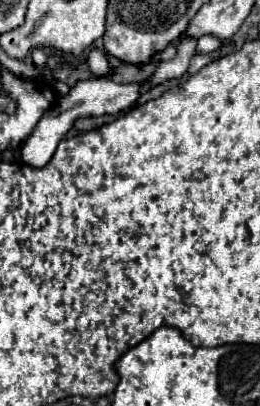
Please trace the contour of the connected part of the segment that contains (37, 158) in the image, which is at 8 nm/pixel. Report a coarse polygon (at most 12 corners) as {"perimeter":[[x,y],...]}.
{"perimeter":[[109,77],[77,81],[23,141],[31,167],[43,167],[79,117],[117,115],[139,85]]}

